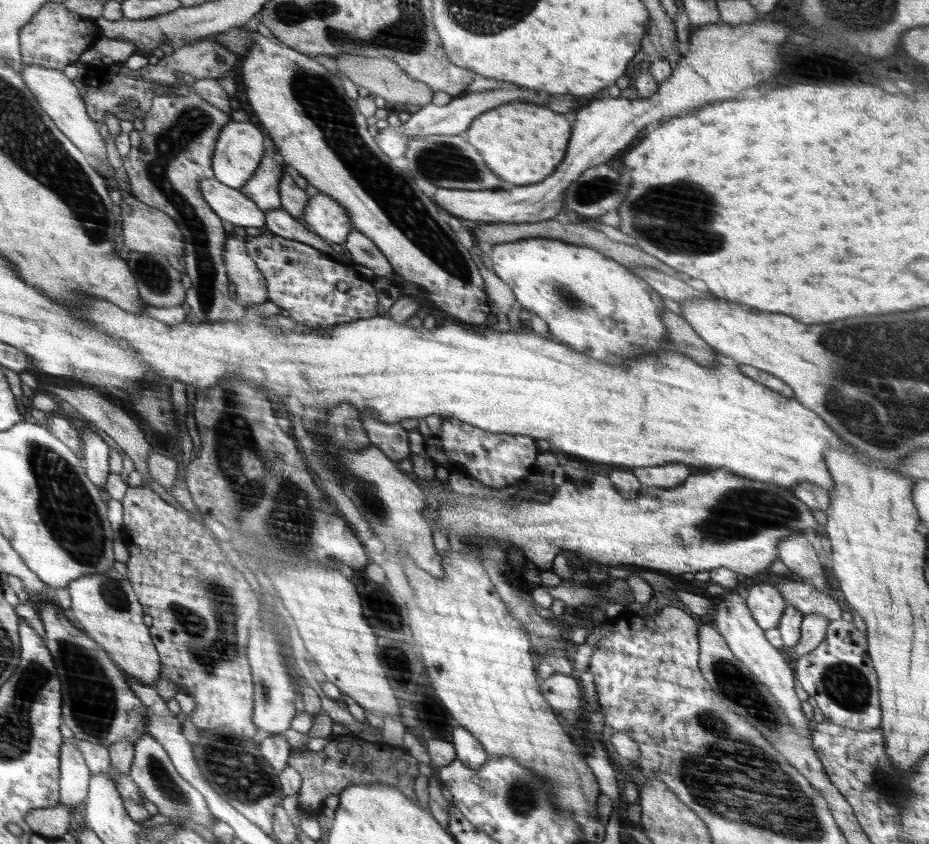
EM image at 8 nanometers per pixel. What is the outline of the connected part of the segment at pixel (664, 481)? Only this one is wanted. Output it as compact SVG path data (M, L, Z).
M668 464L668 466L648 466L648 468L632 468L634 476L646 488L674 488L682 484L691 475L689 466L684 464Z

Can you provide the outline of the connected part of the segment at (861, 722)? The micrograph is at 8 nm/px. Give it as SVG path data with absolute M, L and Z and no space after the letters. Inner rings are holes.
M840 618L830 622L827 636L812 652L794 660L796 678L802 684L802 690L806 690L809 696L814 698L814 702L822 710L825 720L838 723L842 727L851 727L852 730L881 728L880 705L882 703L878 702L876 672L872 668L871 658L868 658L869 653L869 648L866 648L866 636L854 628L852 621Z

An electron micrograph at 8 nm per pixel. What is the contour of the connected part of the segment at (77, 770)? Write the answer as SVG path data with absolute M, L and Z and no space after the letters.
M72 738L66 741L63 746L62 774L61 774L61 804L82 810L87 798L89 797L91 778L93 772L88 766L88 761L84 753L78 748L76 741L80 738Z

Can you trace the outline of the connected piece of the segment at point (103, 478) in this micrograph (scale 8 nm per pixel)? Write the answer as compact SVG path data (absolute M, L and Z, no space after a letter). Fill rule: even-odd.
M86 417L79 424L79 430L83 434L84 450L87 454L87 459L84 461L84 465L87 468L88 477L90 477L97 487L106 493L106 484L108 484L108 478L110 478L110 452L112 447L108 445L108 442L88 427L85 424Z

